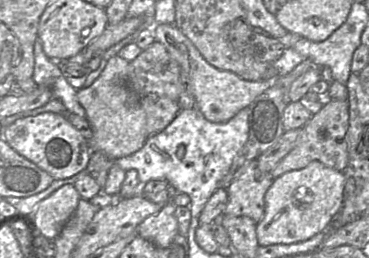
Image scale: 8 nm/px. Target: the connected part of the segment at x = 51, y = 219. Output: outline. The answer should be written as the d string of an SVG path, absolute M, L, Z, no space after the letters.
M66 184L40 201L33 216L37 231L53 241L74 213L80 198L74 185Z

